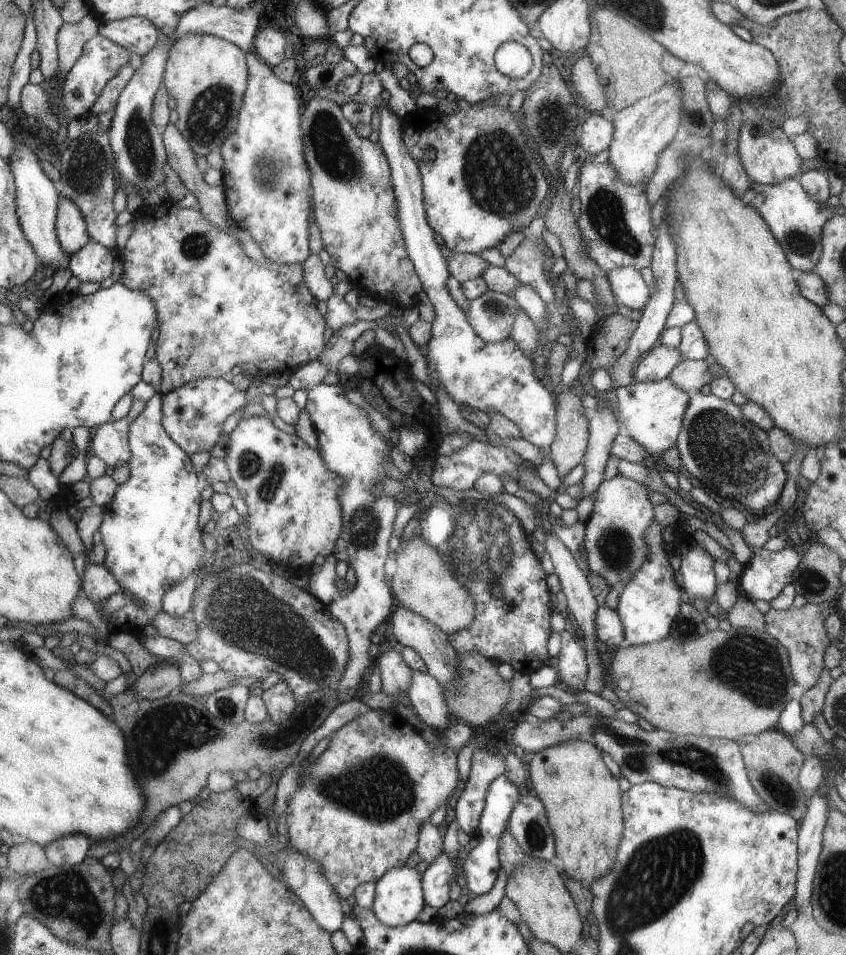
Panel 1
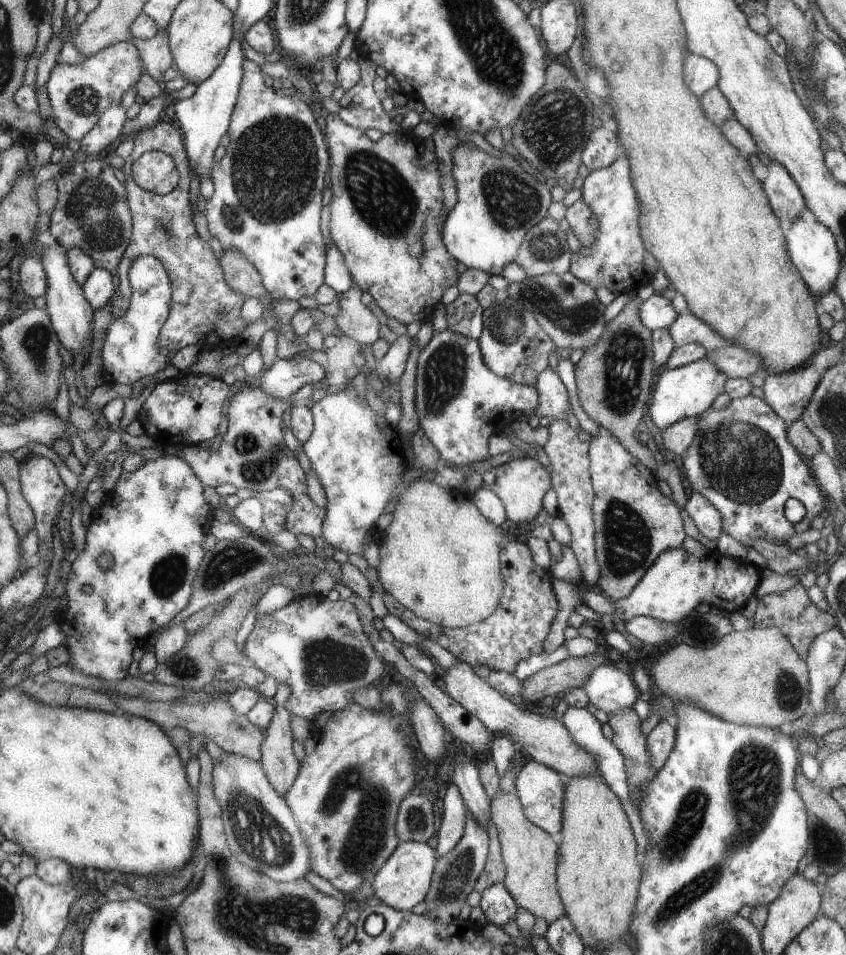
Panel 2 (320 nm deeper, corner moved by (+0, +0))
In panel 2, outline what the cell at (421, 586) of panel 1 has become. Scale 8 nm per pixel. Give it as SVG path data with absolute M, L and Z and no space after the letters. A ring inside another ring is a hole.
M421 477L411 481L407 488L403 489L403 494L396 500L393 510L391 512L391 522L387 524L385 530L376 533L375 543L379 548L379 564L377 564L376 577L381 583L384 593L391 595L399 604L402 604L407 611L411 611L416 617L422 618L430 623L441 625L449 628L459 629L480 620L486 619L498 605L499 599L502 595L503 577L501 571L501 550L503 544L509 539L515 538L514 528L510 526L494 525L490 520L478 511L477 505L471 498L467 490L454 490L450 488L443 488L433 481L427 481Z

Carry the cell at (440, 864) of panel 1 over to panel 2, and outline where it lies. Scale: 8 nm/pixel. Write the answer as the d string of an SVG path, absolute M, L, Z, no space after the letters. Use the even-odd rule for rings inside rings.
M455 783L447 785L443 797L444 810L441 822L435 834L437 846L435 852L445 854L461 838L464 831L466 806Z

